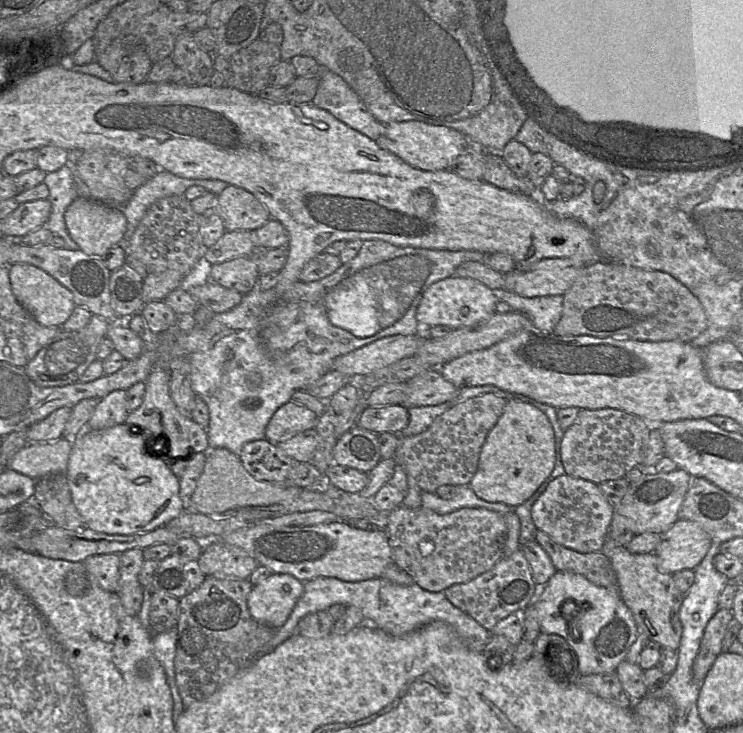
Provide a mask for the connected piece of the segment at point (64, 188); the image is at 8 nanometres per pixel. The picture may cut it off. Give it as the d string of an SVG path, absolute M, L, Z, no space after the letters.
M65 165L57 171L47 173L43 182L49 188L47 199L51 203L51 213L44 226L64 240L64 249L80 250L80 247L70 237L64 219L66 209L79 197L72 170Z

